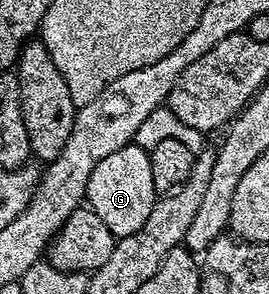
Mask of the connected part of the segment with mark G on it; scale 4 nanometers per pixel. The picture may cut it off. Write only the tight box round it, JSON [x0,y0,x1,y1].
[87,143,158,238]

